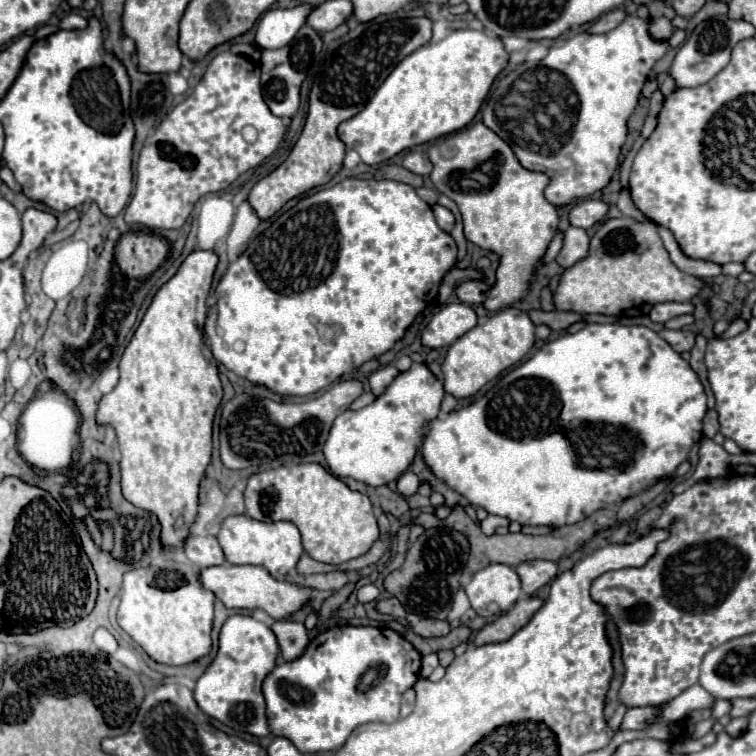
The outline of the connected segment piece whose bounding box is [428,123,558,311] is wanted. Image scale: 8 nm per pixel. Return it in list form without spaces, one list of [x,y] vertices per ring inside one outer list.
[[[484,123],[446,135],[428,151],[434,165],[430,179],[434,187],[456,201],[462,221],[464,237],[474,245],[488,249],[500,257],[496,269],[496,283],[490,289],[484,307],[500,311],[514,305],[530,293],[536,267],[558,229],[556,207],[544,197],[548,175],[524,169],[514,157],[508,143],[504,143]]]

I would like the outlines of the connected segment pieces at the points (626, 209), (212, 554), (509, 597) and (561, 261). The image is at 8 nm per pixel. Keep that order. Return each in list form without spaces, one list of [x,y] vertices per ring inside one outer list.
[[[622,189],[620,191],[620,197],[618,197],[618,209],[622,215],[626,217],[632,217],[636,221],[648,221],[648,217],[644,217],[644,213],[640,213],[640,209],[636,209],[636,205],[632,203],[632,197],[630,197],[630,191],[628,189]]]
[[[188,537],[186,539],[186,557],[198,565],[200,569],[208,569],[212,565],[224,565],[224,553],[220,543],[214,537]]]
[[[496,563],[474,573],[464,591],[472,609],[482,617],[494,617],[508,611],[522,595],[516,571],[508,565]]]
[[[568,227],[564,231],[564,247],[556,257],[556,263],[568,269],[576,265],[578,261],[582,261],[584,257],[588,257],[588,249],[590,249],[588,233],[578,227]]]

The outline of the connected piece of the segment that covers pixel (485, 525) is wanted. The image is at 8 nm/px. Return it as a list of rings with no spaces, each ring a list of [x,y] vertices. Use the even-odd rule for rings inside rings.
[[[488,515],[488,517],[480,523],[480,527],[482,527],[484,535],[490,537],[490,535],[494,535],[494,529],[496,529],[496,527],[500,527],[500,525],[508,525],[508,523],[510,523],[510,521],[504,519],[504,517],[500,519],[500,517],[496,517],[496,515]]]

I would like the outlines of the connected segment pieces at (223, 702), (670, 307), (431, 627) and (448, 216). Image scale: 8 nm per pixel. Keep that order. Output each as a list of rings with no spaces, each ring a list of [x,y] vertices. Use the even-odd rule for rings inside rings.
[[[250,615],[228,617],[220,631],[218,655],[212,661],[212,665],[204,671],[204,675],[196,681],[194,699],[198,707],[206,715],[232,727],[234,731],[240,731],[242,727],[244,731],[258,737],[270,735],[264,709],[262,681],[276,667],[278,651],[280,647],[274,631],[266,627],[262,621],[256,621]],[[240,705],[248,705],[248,709],[240,709]]]
[[[660,303],[660,305],[652,307],[650,319],[658,321],[658,323],[666,323],[666,321],[680,317],[680,315],[686,315],[686,313],[694,313],[692,303]]]
[[[408,615],[406,617],[412,631],[420,637],[444,637],[448,635],[450,627],[448,621],[436,621],[436,619],[424,619],[424,617],[416,617],[416,615]]]
[[[432,205],[432,211],[434,211],[436,223],[440,225],[440,229],[450,233],[454,229],[454,215],[446,207],[442,207],[442,205]]]

